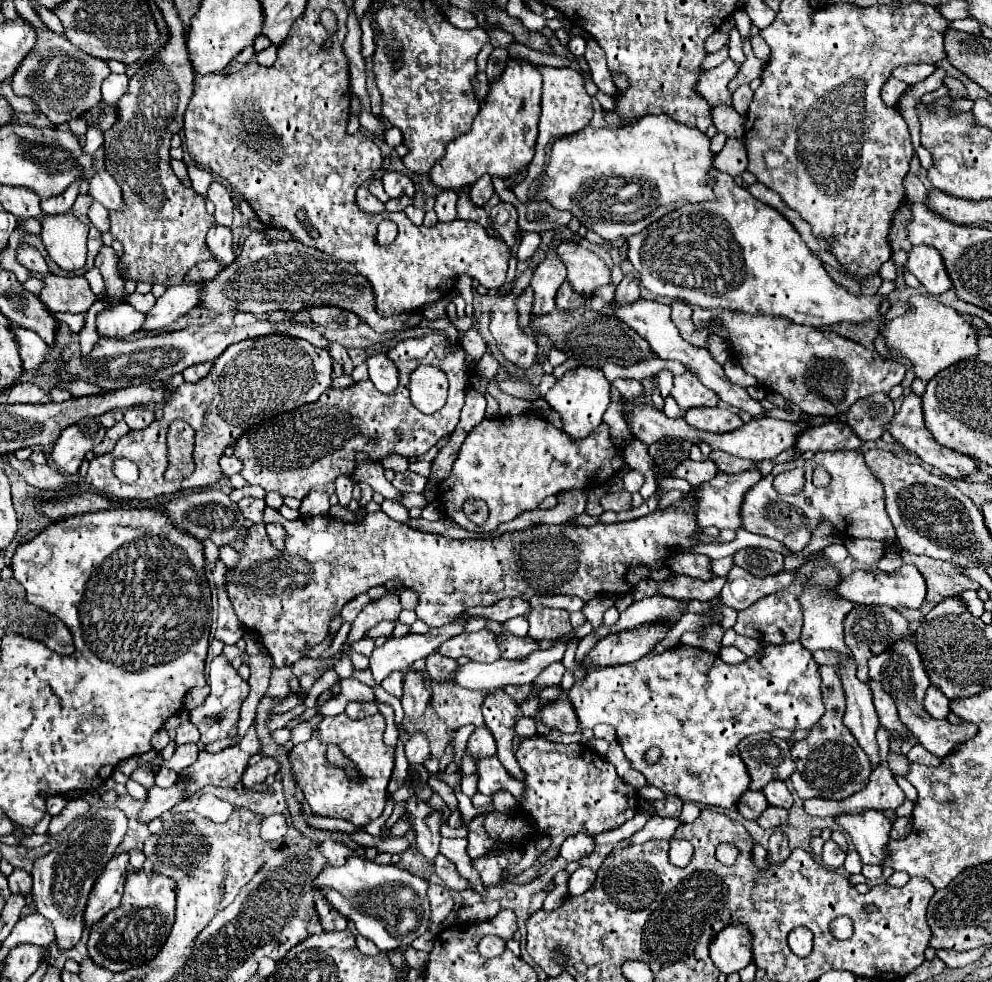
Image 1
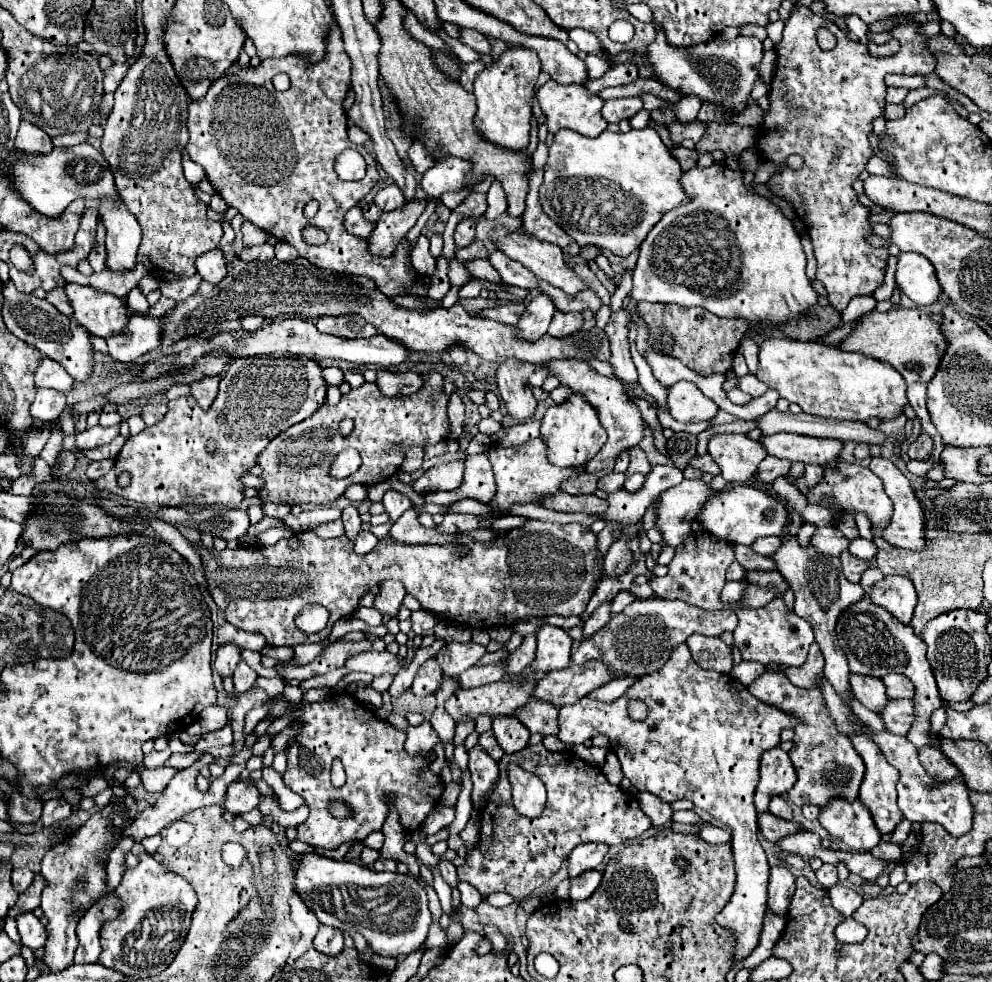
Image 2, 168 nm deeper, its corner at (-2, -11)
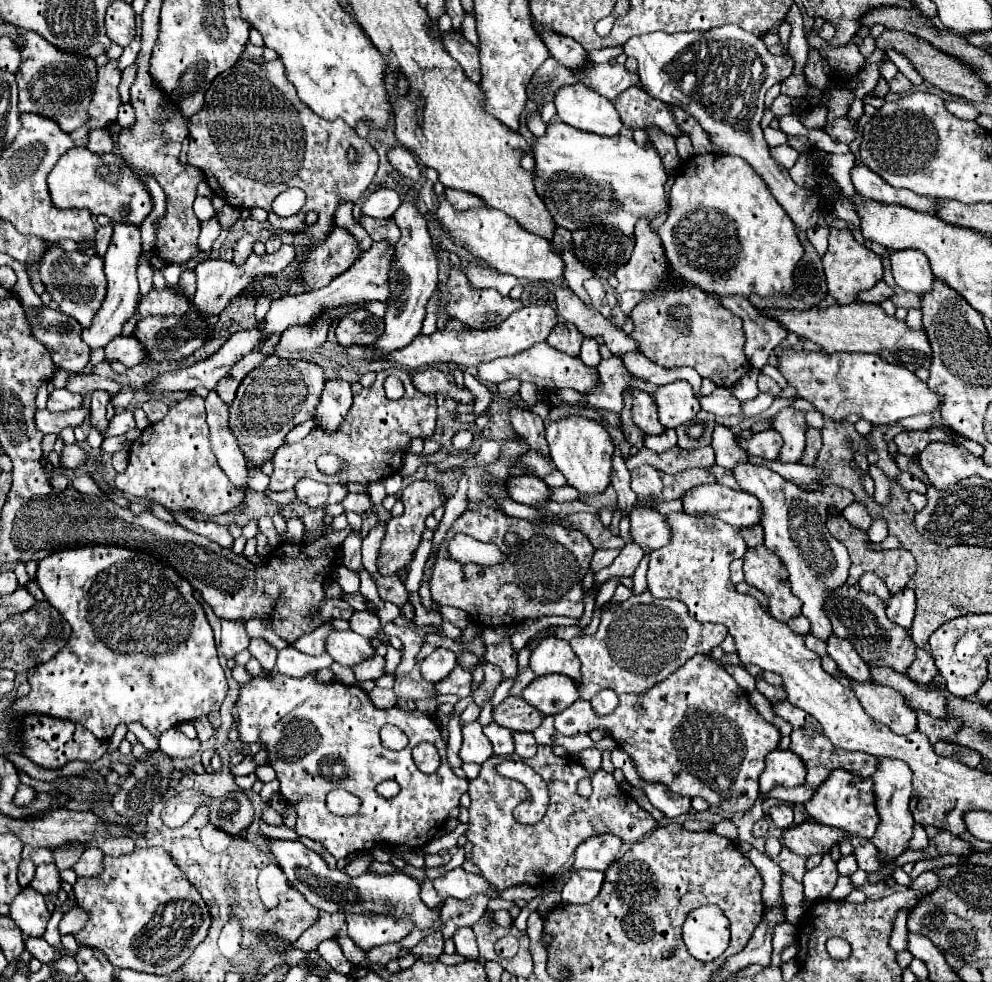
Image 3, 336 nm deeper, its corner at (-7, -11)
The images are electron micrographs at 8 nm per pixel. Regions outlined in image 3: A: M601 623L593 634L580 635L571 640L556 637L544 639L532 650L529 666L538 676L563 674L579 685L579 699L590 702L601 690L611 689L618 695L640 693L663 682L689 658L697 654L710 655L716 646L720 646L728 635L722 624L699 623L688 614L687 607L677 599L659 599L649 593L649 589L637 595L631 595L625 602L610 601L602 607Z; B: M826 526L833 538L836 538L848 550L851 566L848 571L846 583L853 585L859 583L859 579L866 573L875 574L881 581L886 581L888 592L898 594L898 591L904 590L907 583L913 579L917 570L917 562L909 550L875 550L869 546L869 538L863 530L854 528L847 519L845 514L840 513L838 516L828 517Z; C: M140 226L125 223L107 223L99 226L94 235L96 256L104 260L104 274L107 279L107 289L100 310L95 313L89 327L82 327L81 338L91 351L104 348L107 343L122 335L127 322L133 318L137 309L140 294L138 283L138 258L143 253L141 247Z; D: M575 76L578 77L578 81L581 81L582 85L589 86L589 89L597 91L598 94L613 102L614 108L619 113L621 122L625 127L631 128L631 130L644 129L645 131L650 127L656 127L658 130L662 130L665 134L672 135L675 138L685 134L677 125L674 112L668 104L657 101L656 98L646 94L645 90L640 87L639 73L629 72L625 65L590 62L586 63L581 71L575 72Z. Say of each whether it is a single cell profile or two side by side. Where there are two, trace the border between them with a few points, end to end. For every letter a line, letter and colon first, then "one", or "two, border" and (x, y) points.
A: two, border (569, 642), (570, 648), (580, 663), (579, 684)
B: one
C: two, border (114, 223), (109, 245), (101, 256)
D: two, border (639, 86), (628, 87), (612, 101)

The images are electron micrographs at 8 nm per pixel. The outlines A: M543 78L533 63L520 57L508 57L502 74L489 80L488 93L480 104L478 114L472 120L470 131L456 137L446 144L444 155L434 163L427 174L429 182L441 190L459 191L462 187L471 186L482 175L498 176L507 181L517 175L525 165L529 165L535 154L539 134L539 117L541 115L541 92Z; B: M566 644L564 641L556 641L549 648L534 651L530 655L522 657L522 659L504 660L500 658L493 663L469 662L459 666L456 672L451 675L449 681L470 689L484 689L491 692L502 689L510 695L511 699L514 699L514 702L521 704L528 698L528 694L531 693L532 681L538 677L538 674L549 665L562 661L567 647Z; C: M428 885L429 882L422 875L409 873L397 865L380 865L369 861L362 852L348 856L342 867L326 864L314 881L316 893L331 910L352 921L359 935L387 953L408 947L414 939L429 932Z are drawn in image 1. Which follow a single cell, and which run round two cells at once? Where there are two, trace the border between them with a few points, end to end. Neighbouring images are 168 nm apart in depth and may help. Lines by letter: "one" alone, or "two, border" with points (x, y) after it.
A: one
B: two, border (530, 684), (509, 684), (503, 690)
C: one

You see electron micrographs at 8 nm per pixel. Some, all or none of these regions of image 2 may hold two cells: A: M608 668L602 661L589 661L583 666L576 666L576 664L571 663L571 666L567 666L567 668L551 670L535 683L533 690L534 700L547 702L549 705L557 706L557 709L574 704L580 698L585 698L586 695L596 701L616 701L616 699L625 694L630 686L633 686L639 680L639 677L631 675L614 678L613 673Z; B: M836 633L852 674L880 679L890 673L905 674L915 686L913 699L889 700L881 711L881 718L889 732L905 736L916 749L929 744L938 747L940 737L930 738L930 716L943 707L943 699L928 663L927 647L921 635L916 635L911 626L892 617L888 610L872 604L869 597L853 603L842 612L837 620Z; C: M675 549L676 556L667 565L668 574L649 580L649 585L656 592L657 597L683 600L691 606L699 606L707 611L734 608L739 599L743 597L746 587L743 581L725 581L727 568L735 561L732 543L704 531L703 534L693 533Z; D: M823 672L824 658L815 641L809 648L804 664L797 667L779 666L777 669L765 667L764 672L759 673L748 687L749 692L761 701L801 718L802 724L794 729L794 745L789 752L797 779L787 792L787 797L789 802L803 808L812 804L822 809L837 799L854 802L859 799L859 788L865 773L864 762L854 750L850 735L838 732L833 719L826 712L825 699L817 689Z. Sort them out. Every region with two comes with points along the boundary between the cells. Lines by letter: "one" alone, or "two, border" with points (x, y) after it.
A: two, border (614, 679), (592, 689), (586, 694)
B: two, border (913, 699), (914, 719), (906, 736)
C: two, border (725, 581), (719, 598), (723, 602), (732, 602), (734, 604)
D: two, border (783, 667), (782, 670), (787, 679), (798, 687), (816, 688)

